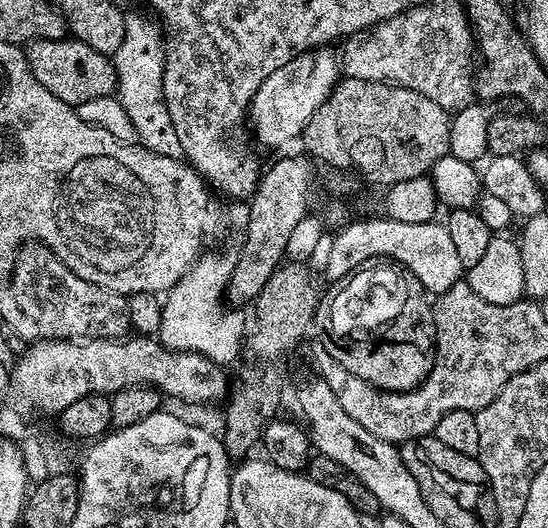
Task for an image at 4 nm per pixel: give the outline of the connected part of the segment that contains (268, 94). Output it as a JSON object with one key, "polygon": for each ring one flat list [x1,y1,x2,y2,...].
{"polygon":[[328,46,311,48,302,54,298,54,283,67,272,72,264,84,253,97,249,109,250,122,254,124,257,138,266,146,282,146,294,139,297,139,300,128,306,126,307,120,315,111,315,108,327,98,334,90,340,80,340,62,337,53,334,54]]}

